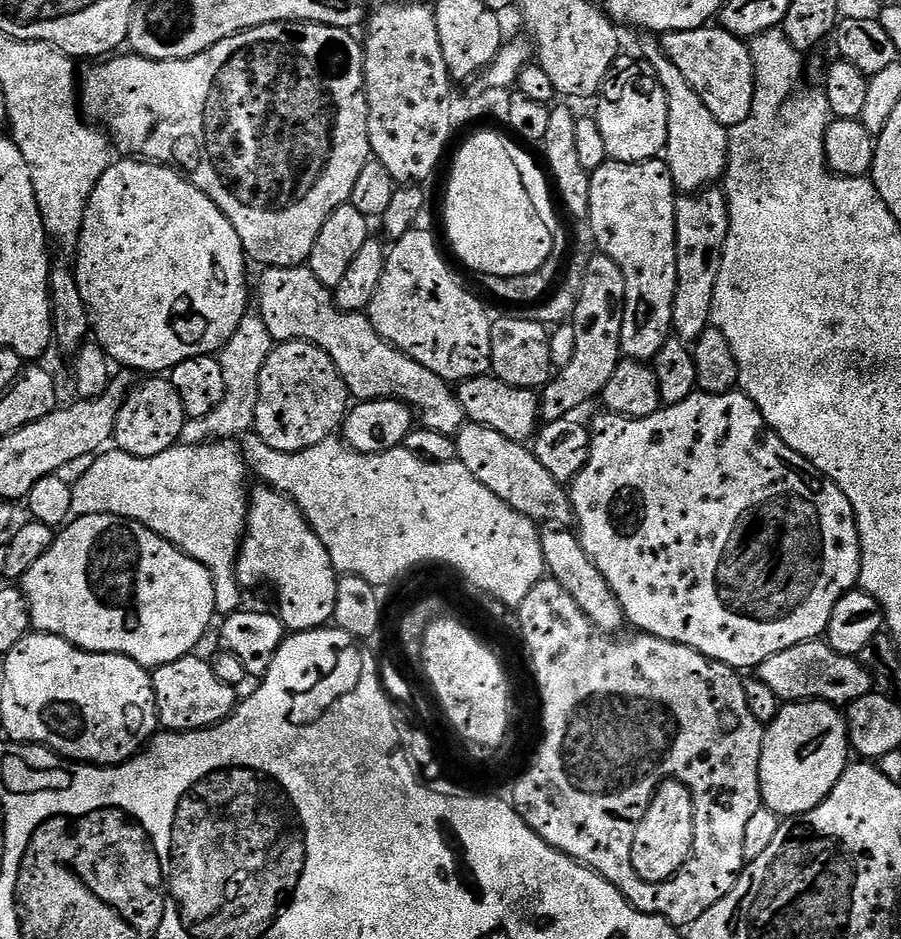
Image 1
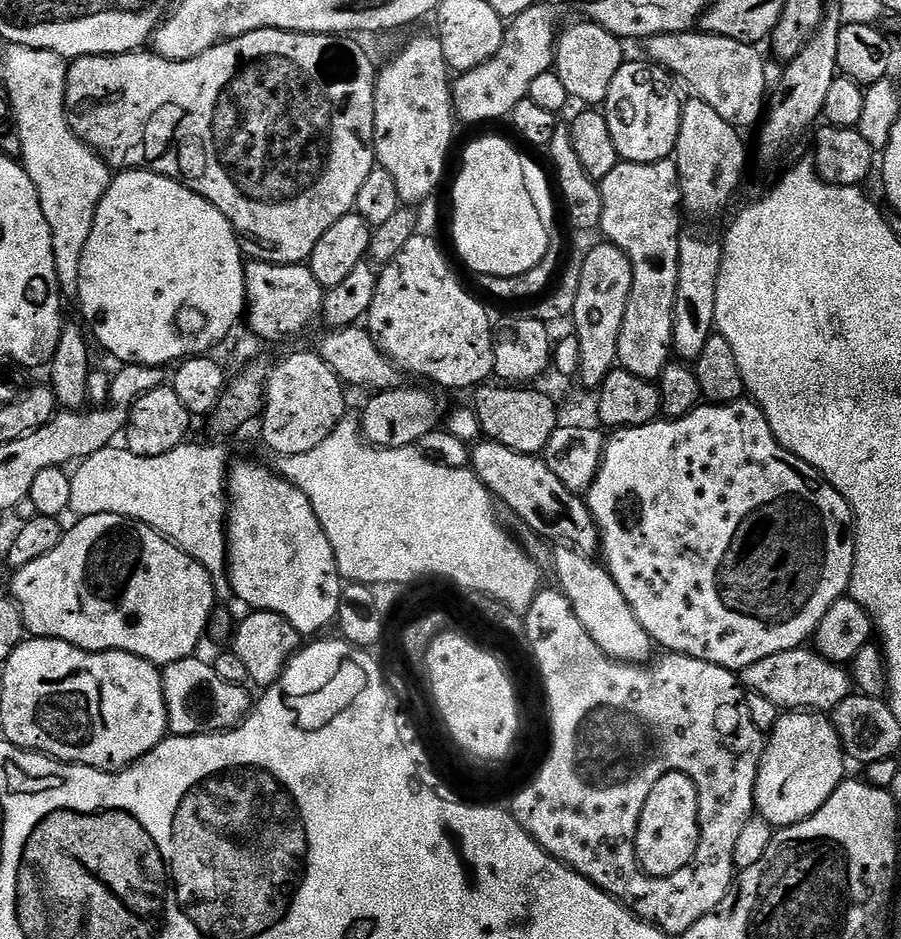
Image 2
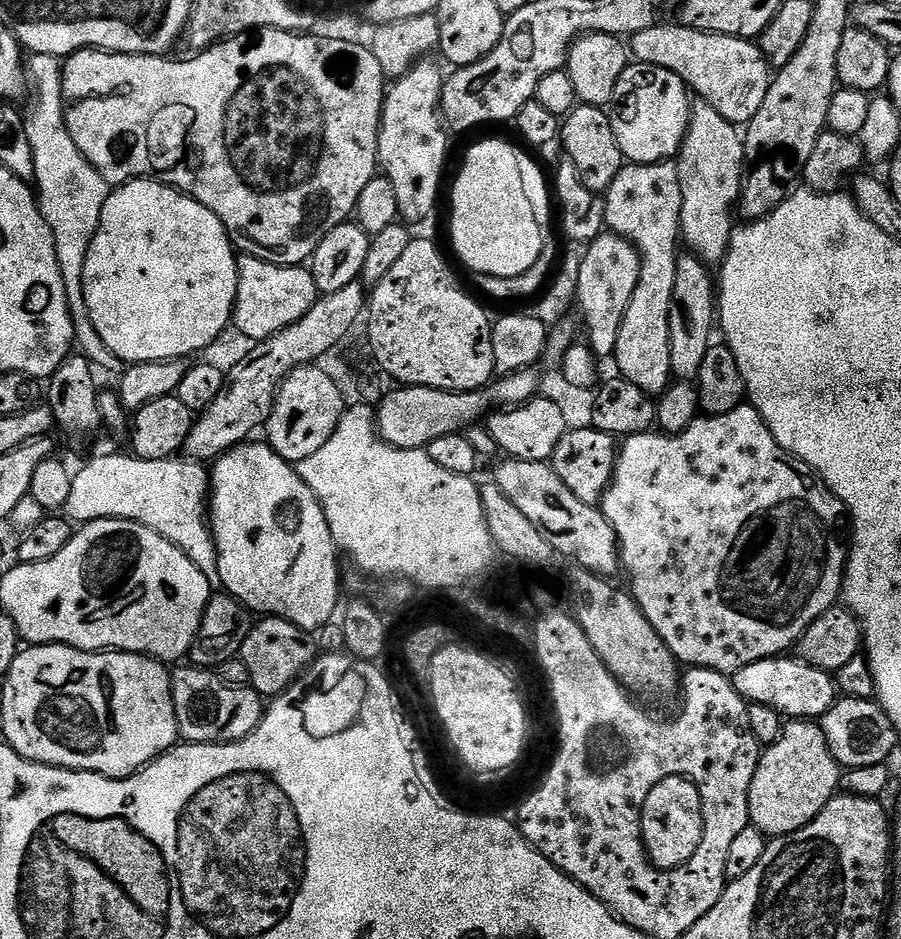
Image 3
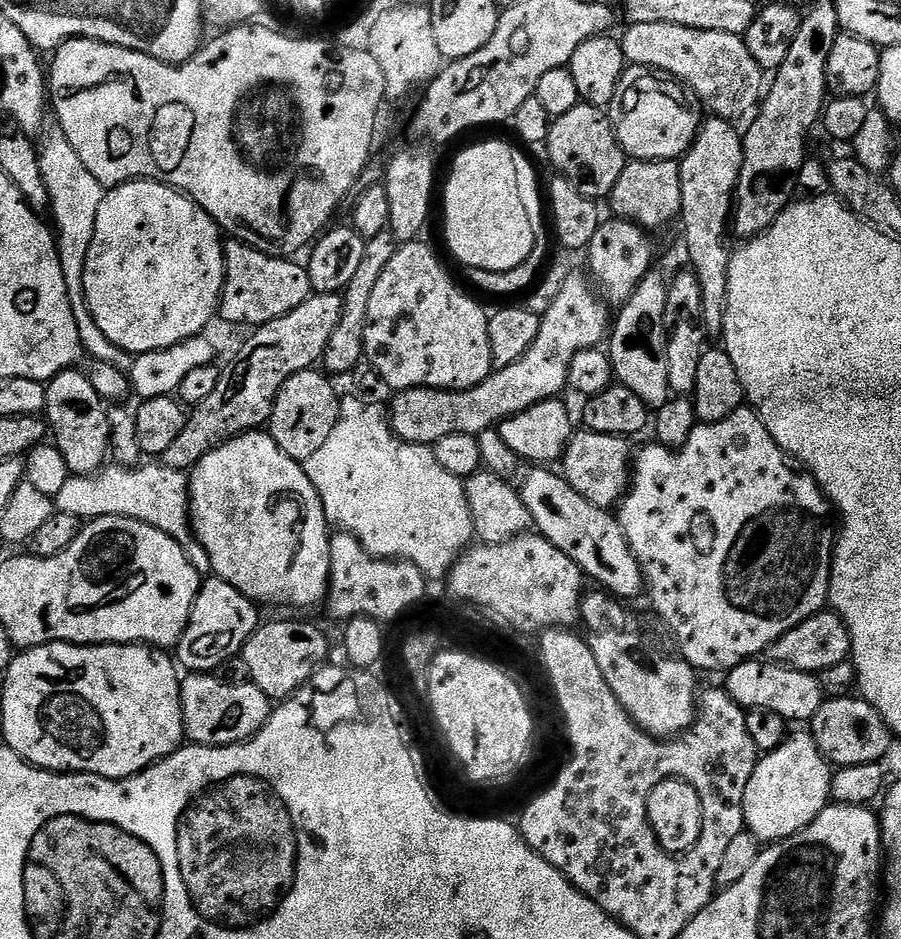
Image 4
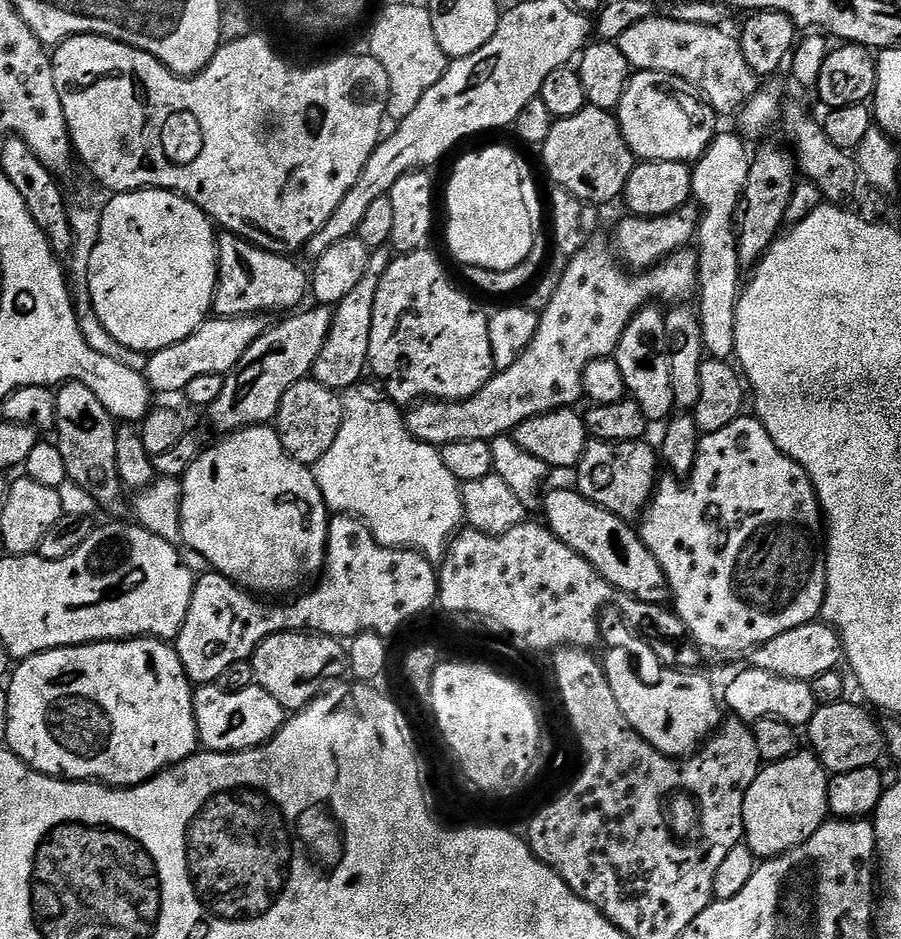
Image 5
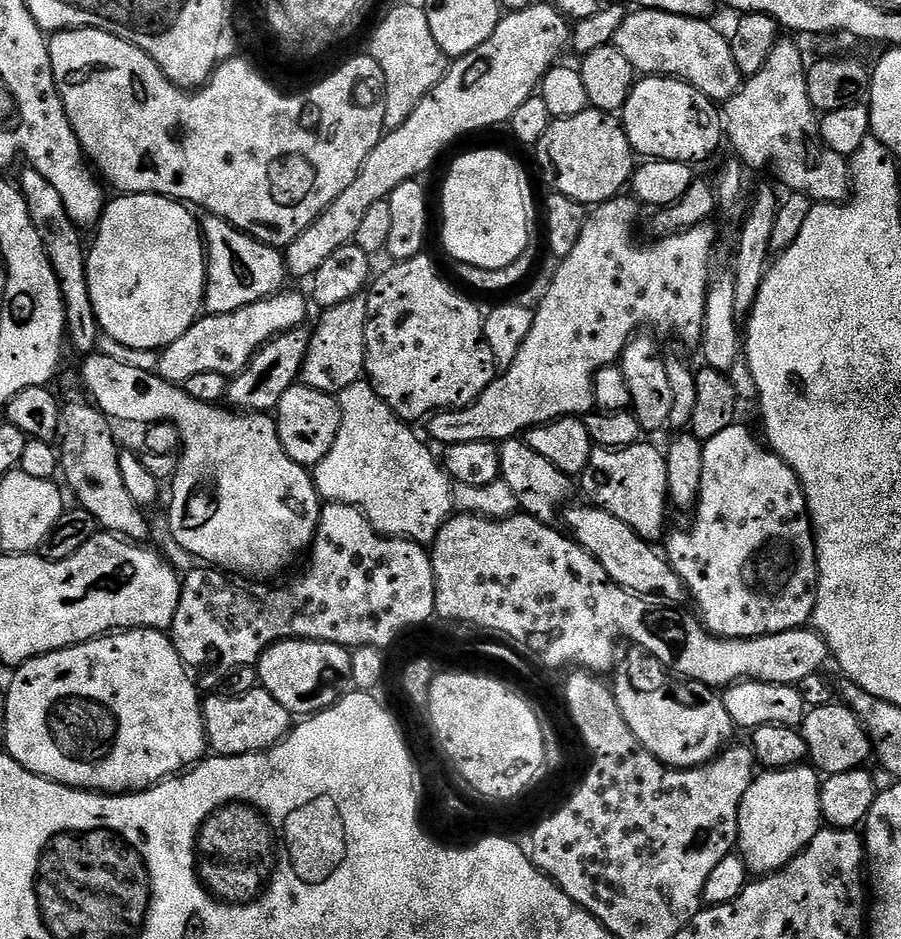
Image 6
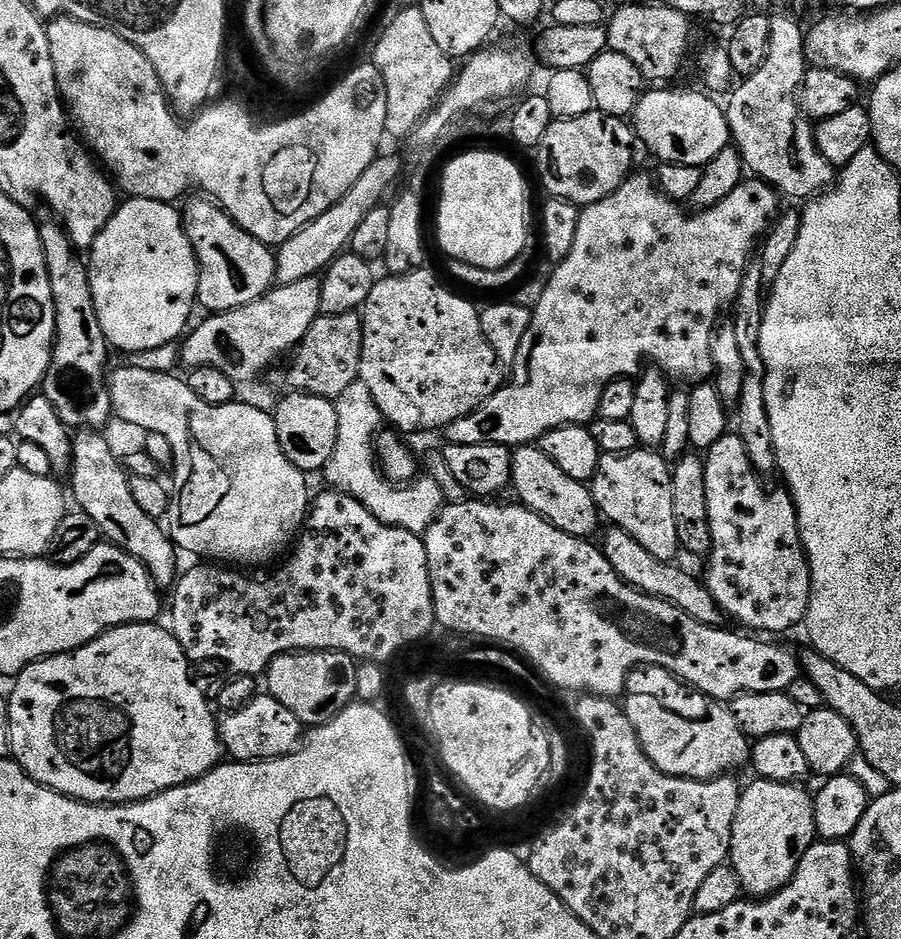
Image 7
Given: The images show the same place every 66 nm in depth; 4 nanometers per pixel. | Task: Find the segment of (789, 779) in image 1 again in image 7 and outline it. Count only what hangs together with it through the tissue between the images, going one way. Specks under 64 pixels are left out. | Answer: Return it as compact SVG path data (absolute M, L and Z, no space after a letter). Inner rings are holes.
M753 779L753 784L743 789L738 802L738 814L734 818L732 837L730 838L730 850L728 855L732 869L738 874L741 889L749 897L766 898L792 883L792 878L800 859L810 850L810 846L816 843L816 823L814 822L813 797L806 789L800 788L799 783L785 782L783 780Z

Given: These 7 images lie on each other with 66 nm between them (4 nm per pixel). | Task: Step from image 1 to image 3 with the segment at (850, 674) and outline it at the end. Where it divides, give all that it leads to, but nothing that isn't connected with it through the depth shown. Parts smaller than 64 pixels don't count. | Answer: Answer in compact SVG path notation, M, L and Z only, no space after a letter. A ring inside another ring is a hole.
M781 654L771 656L758 662L750 662L750 666L742 666L732 677L731 682L742 699L749 704L770 706L785 718L815 721L830 711L838 699L838 689L833 673L823 668L815 668L804 660Z

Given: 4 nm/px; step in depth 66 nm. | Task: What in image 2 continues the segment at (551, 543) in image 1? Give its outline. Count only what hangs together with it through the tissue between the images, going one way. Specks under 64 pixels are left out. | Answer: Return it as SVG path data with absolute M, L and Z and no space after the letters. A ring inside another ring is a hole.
M560 546L552 553L551 571L556 572L555 583L559 591L574 606L574 614L582 626L586 626L586 634L598 642L598 646L612 660L621 664L645 665L653 659L654 645L650 634L634 618L634 610L630 610L630 602L626 602L622 590L618 590L618 582L609 574L603 563L592 561L591 555L578 552L575 548Z

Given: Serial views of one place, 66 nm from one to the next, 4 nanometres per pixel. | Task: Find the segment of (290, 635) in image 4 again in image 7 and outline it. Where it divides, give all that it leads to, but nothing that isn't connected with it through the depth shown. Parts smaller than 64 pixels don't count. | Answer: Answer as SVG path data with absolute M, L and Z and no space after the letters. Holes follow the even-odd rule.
M288 652L274 658L268 667L266 692L291 710L301 725L322 724L357 699L356 665L357 661L345 652Z

